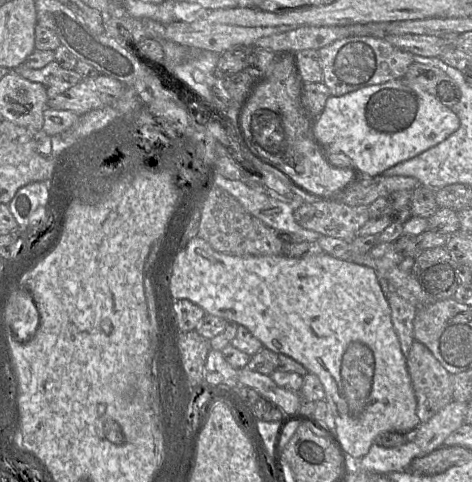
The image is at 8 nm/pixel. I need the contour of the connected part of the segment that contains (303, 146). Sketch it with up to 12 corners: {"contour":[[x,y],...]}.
{"contour":[[294,54],[277,55],[241,116],[248,150],[295,185],[332,192],[298,104]]}

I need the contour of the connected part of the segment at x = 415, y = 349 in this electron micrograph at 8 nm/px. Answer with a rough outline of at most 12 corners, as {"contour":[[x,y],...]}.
{"contour":[[418,341],[406,362],[425,423],[453,401],[451,375]]}

